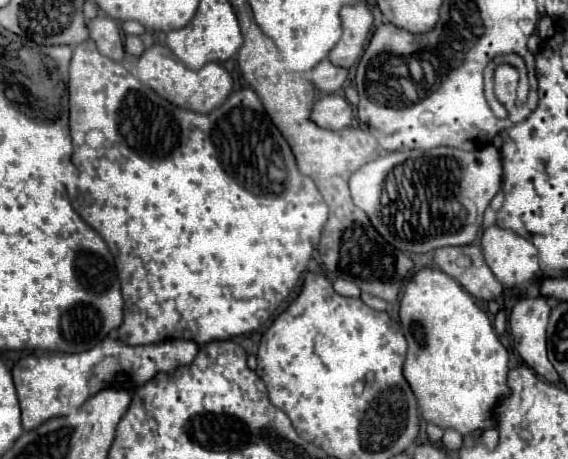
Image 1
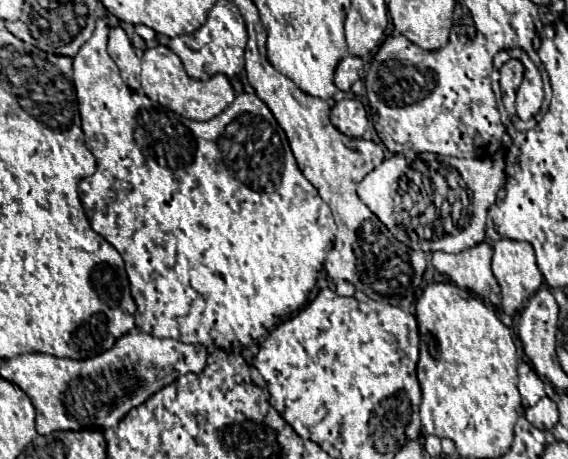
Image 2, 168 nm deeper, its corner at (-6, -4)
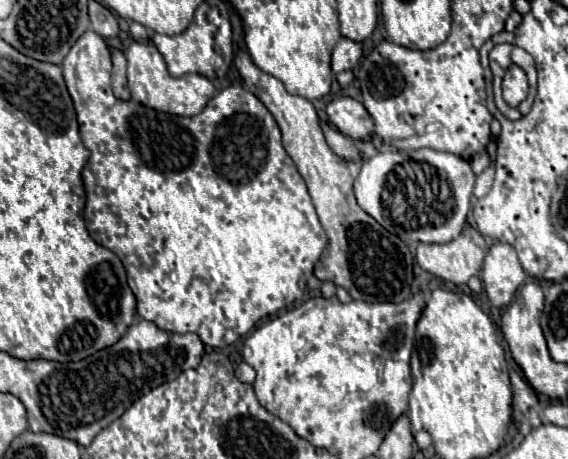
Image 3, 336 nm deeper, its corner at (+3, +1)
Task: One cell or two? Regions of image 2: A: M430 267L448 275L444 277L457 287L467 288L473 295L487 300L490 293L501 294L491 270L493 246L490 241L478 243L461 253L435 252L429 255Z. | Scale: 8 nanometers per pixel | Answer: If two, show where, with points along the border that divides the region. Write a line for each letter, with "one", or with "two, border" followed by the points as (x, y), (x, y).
A: one

